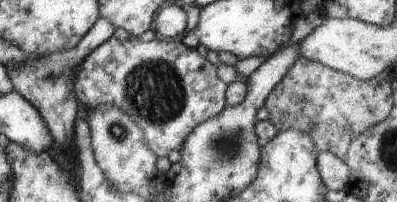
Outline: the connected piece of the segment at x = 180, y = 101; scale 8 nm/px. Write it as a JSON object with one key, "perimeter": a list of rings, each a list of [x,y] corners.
{"perimeter":[[[113,36],[87,55],[74,79],[73,91],[82,108],[92,110],[105,104],[119,106],[142,127],[147,143],[157,157],[163,157],[173,149],[180,151],[198,125],[216,118],[227,108],[227,86],[226,82],[219,79],[217,66],[182,41],[160,41],[155,38],[142,42],[137,39],[121,40]]]}

